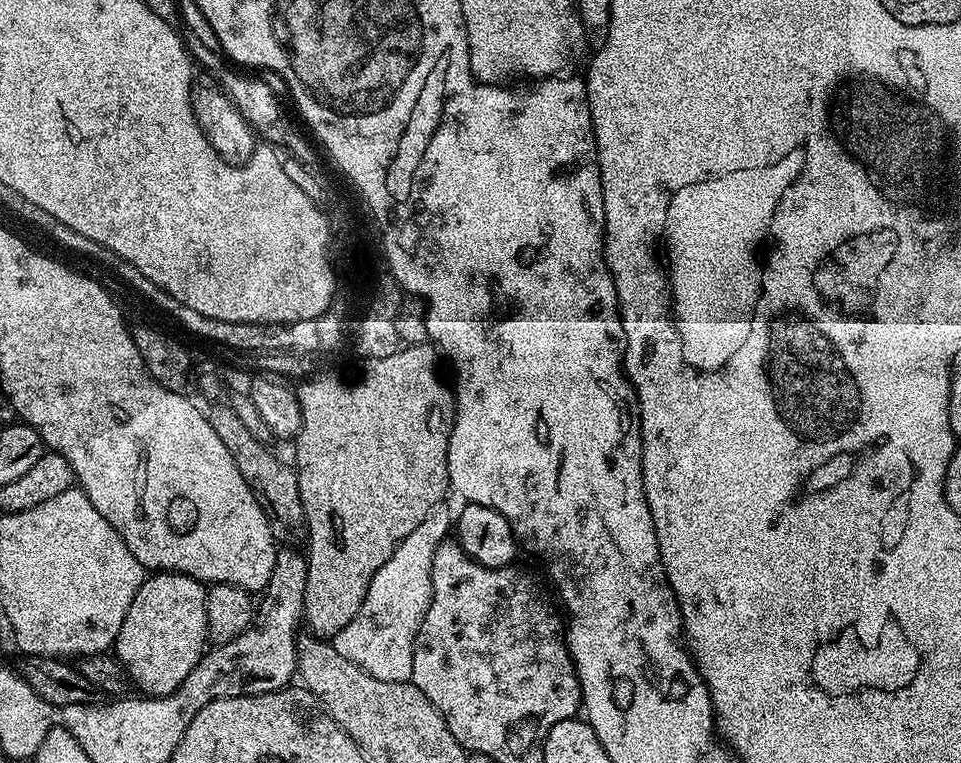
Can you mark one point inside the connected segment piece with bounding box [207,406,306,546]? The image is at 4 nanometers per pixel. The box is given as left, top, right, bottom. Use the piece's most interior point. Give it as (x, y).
(276, 486)

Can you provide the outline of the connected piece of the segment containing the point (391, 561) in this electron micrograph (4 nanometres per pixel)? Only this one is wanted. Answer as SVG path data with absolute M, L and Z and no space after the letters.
M447 503L436 504L414 531L390 554L386 566L374 574L370 590L362 602L362 610L354 614L354 622L346 626L330 643L342 658L354 662L366 674L382 682L409 683L412 678L412 647L418 630L430 610L432 601L432 567L434 552L443 540L449 539L454 528L454 512Z

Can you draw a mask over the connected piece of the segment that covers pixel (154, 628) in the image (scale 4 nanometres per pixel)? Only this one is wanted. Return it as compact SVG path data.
M163 570L145 578L134 594L122 630L118 630L114 655L144 696L165 696L178 690L186 674L198 666L210 644L207 597L208 588L193 576Z

